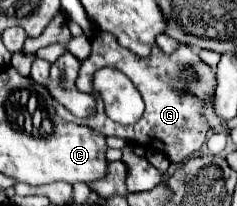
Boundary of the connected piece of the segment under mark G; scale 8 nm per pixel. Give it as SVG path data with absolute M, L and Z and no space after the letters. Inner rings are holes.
M95 33L91 39L91 55L81 63L79 77L77 77L77 89L91 89L93 73L101 67L117 67L119 71L127 73L127 77L135 83L137 89L141 89L141 97L145 101L145 115L135 125L117 125L109 121L101 111L99 115L89 115L83 119L73 117L63 105L57 107L57 113L73 123L87 125L95 131L101 131L105 135L117 135L127 139L129 143L165 143L165 145L143 145L149 151L163 151L171 163L179 163L185 157L191 157L201 145L205 143L205 135L209 131L207 121L201 117L201 107L207 99L207 95L215 89L215 73L213 69L201 61L197 51L193 47L181 47L171 55L165 55L159 47L153 47L149 57L137 57L129 49L123 49L117 39L111 33Z

